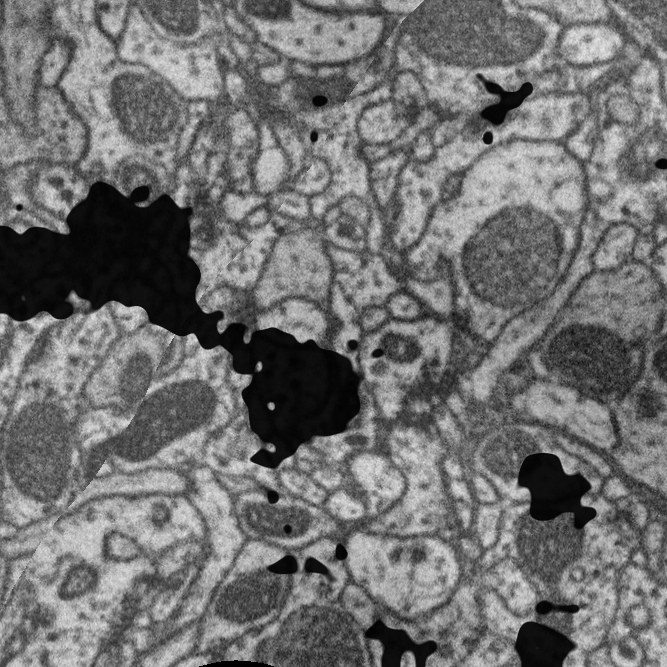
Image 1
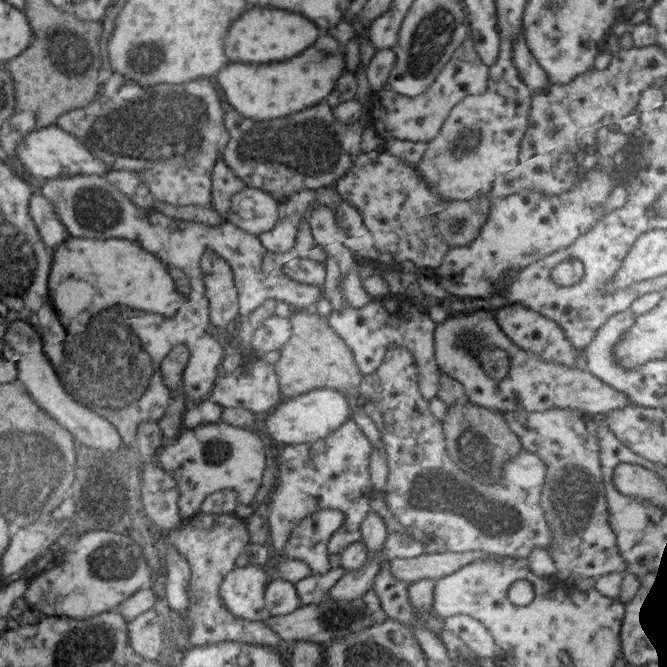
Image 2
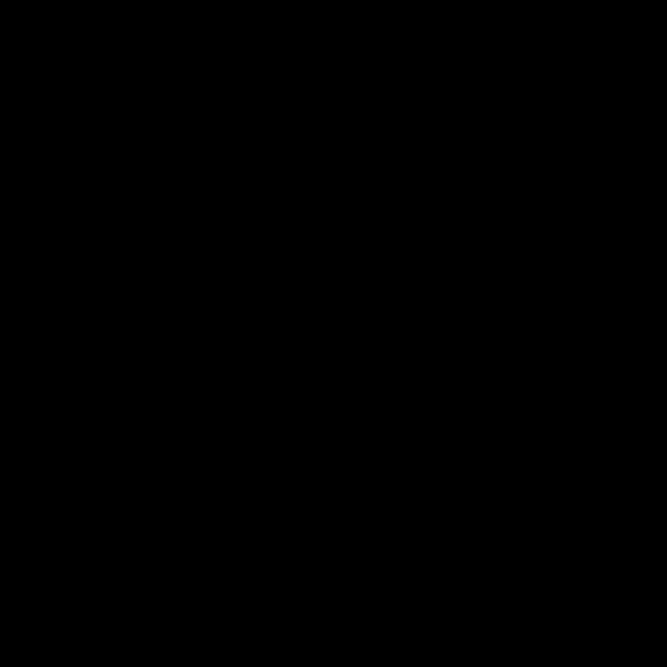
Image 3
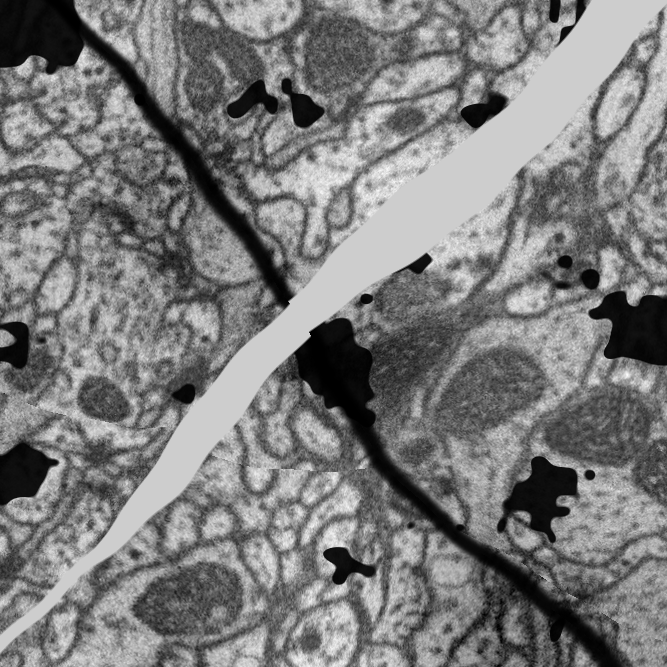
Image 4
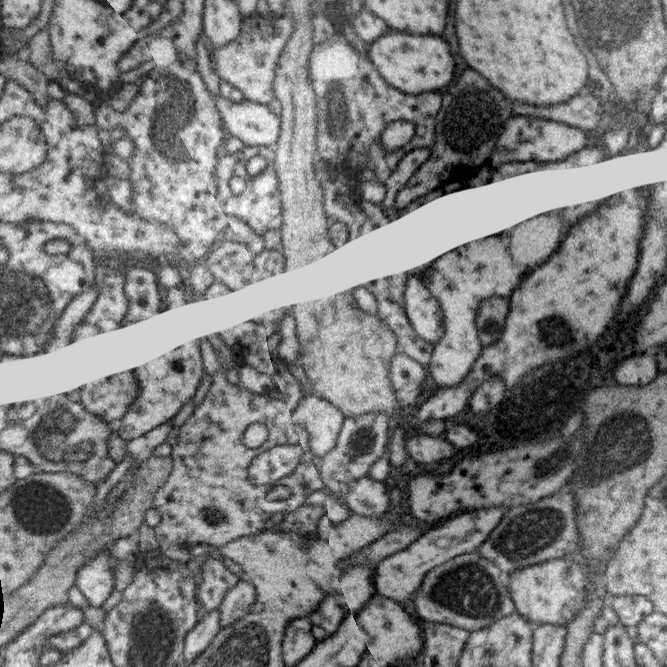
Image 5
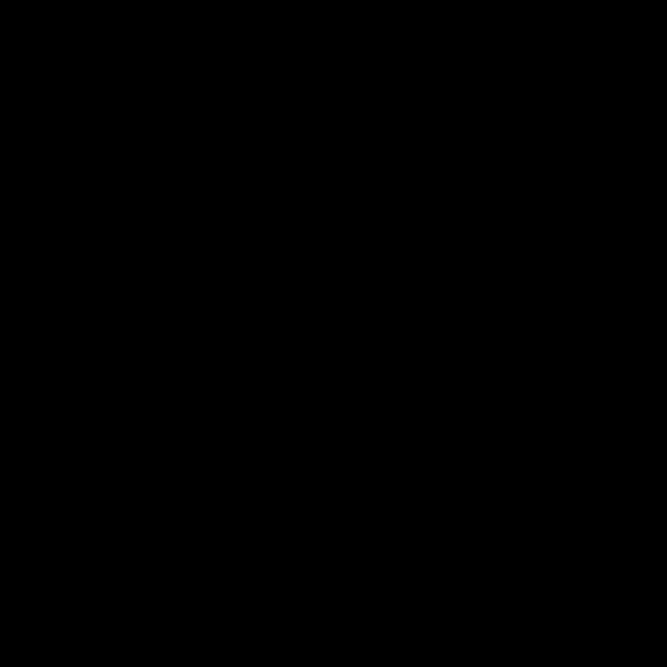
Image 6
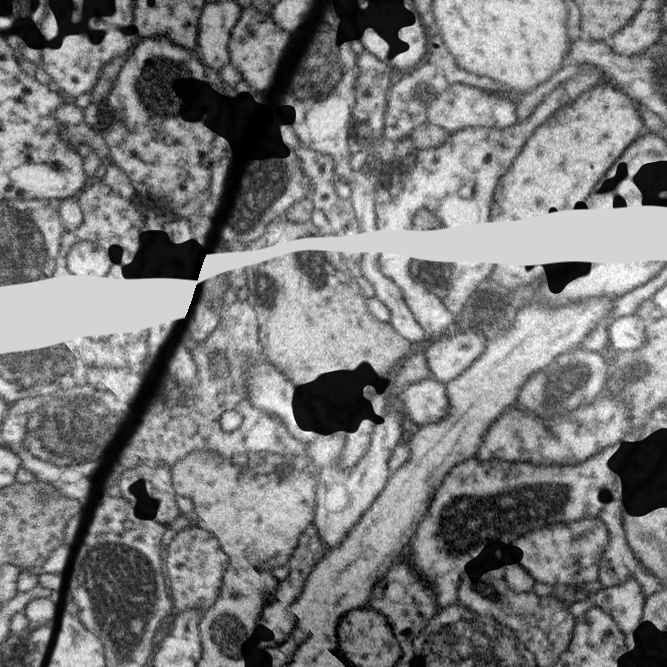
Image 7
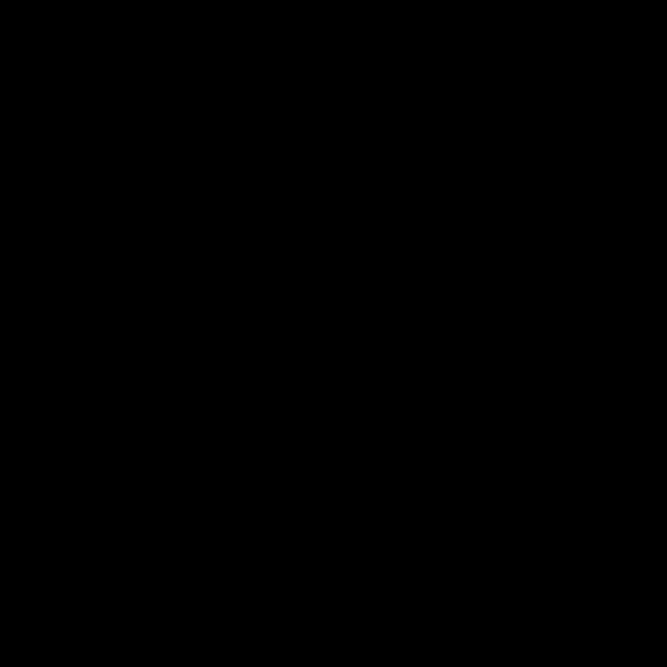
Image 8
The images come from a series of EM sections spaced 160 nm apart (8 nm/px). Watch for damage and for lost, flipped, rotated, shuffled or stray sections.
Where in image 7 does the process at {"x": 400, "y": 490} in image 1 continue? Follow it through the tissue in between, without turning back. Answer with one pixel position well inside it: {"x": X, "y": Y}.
{"x": 370, "y": 646}

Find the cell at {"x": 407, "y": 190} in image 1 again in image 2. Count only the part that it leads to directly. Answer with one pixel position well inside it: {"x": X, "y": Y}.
{"x": 89, "y": 207}

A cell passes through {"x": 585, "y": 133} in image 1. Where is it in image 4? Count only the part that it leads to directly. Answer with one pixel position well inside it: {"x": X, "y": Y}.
{"x": 474, "y": 91}

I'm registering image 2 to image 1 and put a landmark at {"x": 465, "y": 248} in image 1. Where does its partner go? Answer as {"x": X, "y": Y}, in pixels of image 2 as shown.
{"x": 150, "y": 352}

